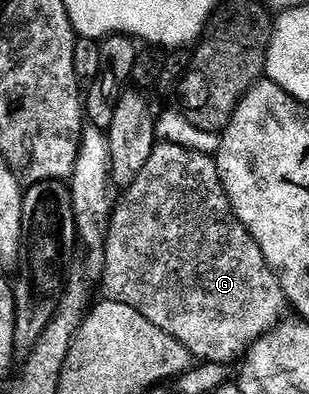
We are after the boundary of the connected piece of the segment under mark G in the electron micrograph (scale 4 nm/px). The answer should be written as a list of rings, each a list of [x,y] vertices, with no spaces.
[[[156,143],[153,154],[149,154],[149,162],[145,162],[145,166],[141,166],[141,174],[137,174],[137,178],[133,178],[133,182],[126,185],[122,192],[123,197],[120,200],[118,197],[111,219],[105,228],[107,244],[102,245],[105,254],[105,266],[101,281],[102,295],[113,302],[125,302],[125,306],[133,306],[133,310],[145,314],[145,318],[149,318],[149,322],[153,322],[153,326],[158,326],[161,330],[165,330],[165,334],[177,338],[177,342],[181,342],[185,346],[185,350],[189,350],[196,361],[224,366],[230,365],[230,360],[238,361],[251,344],[259,340],[268,329],[274,328],[279,322],[284,315],[285,297],[283,287],[279,285],[279,279],[275,277],[275,271],[267,267],[265,254],[261,254],[261,246],[257,246],[255,239],[247,233],[245,226],[236,218],[235,212],[231,208],[231,203],[219,177],[219,168],[215,165],[215,156],[205,152],[190,152],[189,149],[176,144]]]

